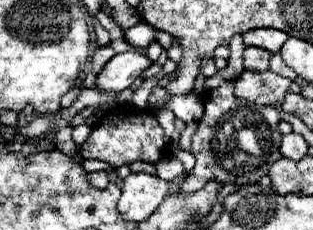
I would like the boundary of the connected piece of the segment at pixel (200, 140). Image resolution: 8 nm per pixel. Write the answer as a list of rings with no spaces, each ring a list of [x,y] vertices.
[[[223,81],[217,89],[205,91],[203,103],[205,115],[197,133],[193,135],[191,147],[197,163],[195,169],[179,185],[179,193],[195,193],[209,181],[219,181],[223,185],[257,183],[263,175],[269,173],[269,167],[281,159],[279,143],[283,135],[277,129],[277,109],[255,107],[255,103],[243,103],[243,99],[235,99],[233,83],[229,81]]]

